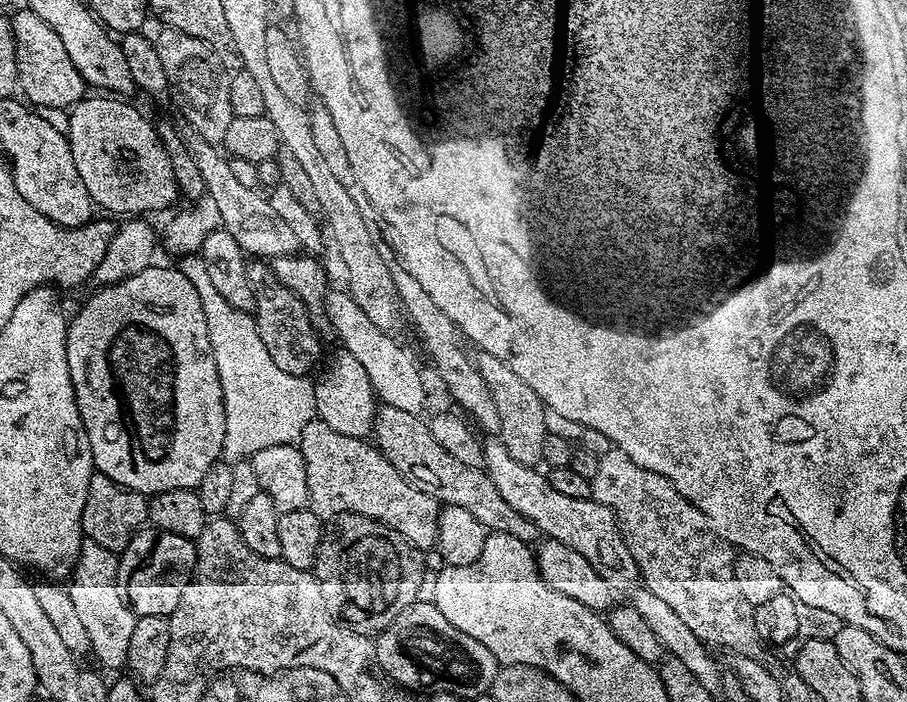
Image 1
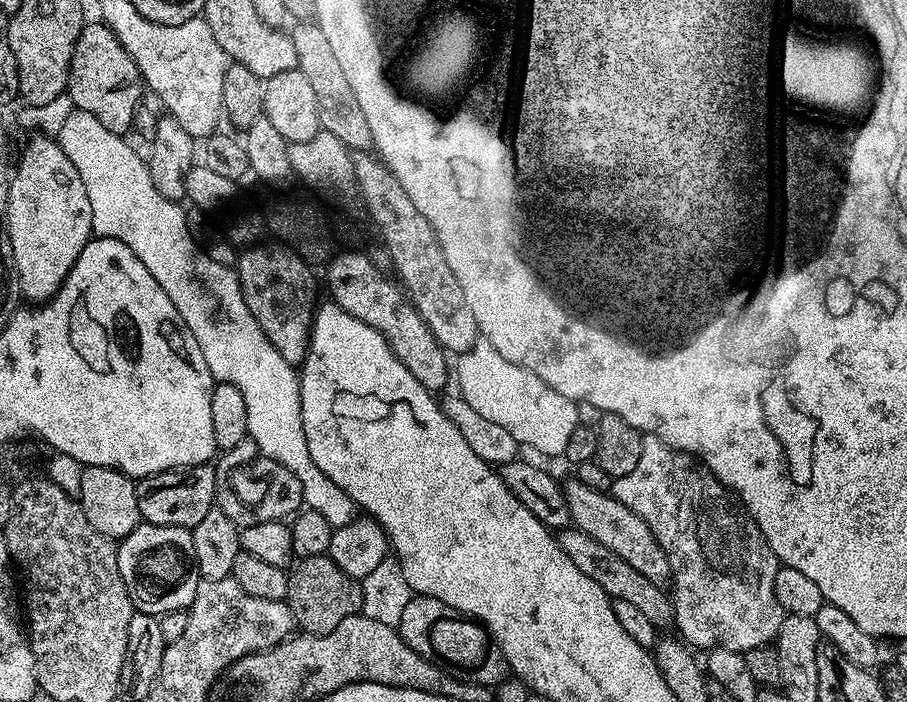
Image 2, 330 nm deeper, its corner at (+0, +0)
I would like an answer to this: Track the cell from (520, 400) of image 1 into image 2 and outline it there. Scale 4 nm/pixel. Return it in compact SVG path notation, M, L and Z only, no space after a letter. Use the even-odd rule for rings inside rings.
M569 478L568 481L565 479L562 487L566 506L570 510L570 521L575 528L602 542L602 546L614 550L618 558L626 558L626 562L630 562L630 566L634 566L638 574L646 574L650 582L661 586L669 583L672 571L668 556L662 550L658 538L654 538L650 526L646 526L646 522L638 518L638 514L630 510L630 506L622 506L622 502L618 502L611 491L590 490L590 486L582 486L582 482L575 478Z

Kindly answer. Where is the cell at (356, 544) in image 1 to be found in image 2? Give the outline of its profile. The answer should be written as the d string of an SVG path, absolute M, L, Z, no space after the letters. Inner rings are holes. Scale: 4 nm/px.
M327 554L303 557L291 569L286 603L292 611L293 621L299 627L301 624L304 632L321 636L334 630L338 622L342 622L342 618L357 615L361 611L362 602L361 585L340 570Z

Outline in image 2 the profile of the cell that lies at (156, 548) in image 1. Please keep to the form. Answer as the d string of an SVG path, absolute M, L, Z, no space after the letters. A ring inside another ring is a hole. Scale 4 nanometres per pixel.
M141 522L129 536L119 541L118 570L137 612L159 617L163 612L183 612L194 602L194 594L202 579L196 569L194 542L189 529L158 526Z

